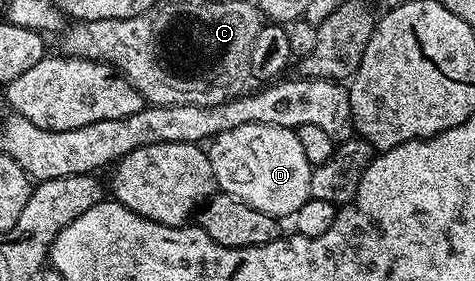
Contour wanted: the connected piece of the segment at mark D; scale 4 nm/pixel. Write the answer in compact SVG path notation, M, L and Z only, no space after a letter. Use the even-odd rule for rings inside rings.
M260 123L237 125L237 129L229 129L210 140L209 154L216 188L253 209L261 209L261 213L291 217L311 198L313 168L292 128Z

